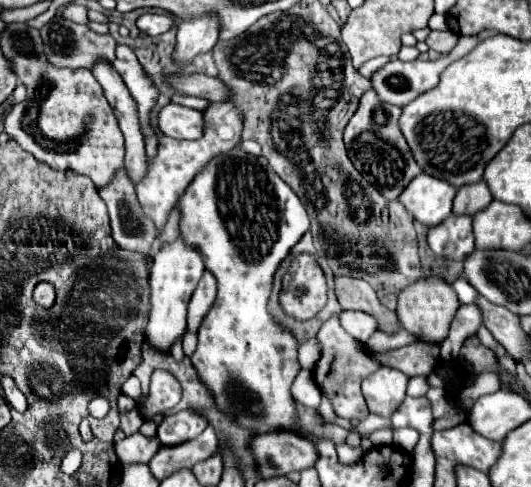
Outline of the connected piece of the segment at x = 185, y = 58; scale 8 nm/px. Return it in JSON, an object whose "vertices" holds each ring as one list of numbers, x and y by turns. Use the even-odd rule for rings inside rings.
{"vertices":[[199,16,187,22,179,22,177,44,173,50,173,62,187,66,197,54,209,52,219,38,219,24,215,16]]}

